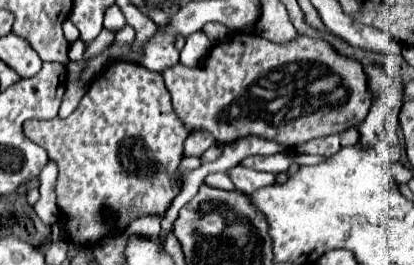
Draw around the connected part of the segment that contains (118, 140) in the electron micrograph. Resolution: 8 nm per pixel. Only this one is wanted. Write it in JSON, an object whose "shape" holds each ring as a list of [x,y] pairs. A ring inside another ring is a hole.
{"shape":[[[123,60],[110,63],[104,74],[90,83],[86,95],[70,117],[54,117],[50,121],[32,119],[24,123],[24,135],[44,147],[50,161],[58,165],[56,205],[64,215],[66,239],[80,245],[94,245],[116,231],[126,231],[128,225],[142,215],[166,215],[184,185],[182,175],[178,179],[176,171],[184,159],[184,139],[188,133],[190,131],[186,131],[186,125],[170,105],[162,75]]]}

